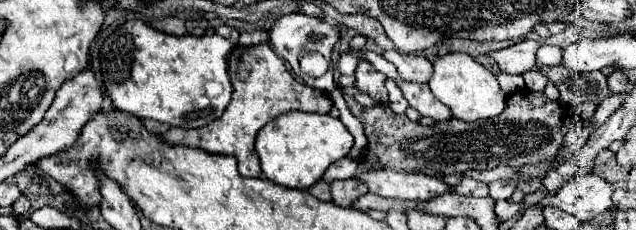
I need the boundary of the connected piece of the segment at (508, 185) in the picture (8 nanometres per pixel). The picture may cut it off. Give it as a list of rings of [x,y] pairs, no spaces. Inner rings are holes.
[[[494,180],[494,182],[488,184],[488,188],[490,188],[490,198],[494,202],[508,200],[514,194],[514,190],[516,190],[514,182],[510,182],[510,180]]]

